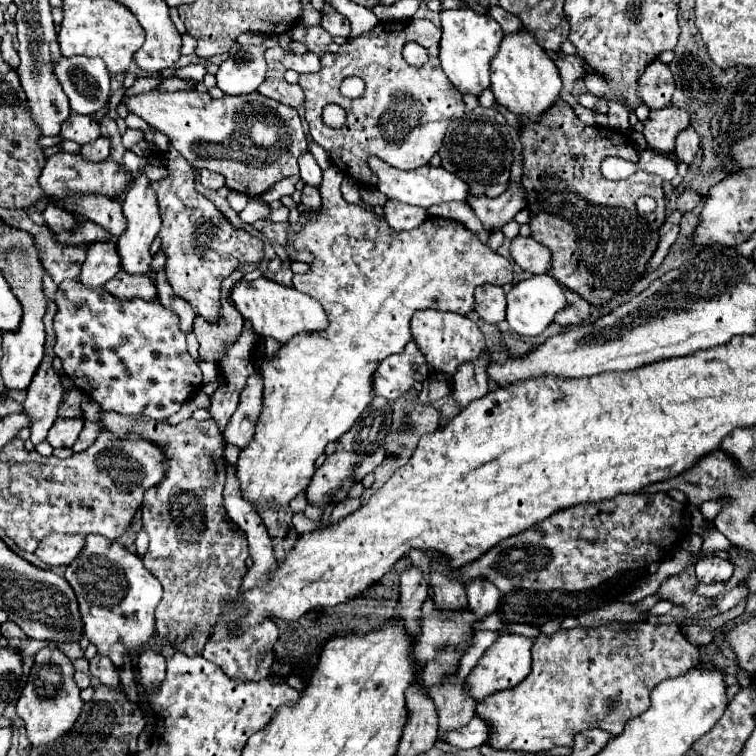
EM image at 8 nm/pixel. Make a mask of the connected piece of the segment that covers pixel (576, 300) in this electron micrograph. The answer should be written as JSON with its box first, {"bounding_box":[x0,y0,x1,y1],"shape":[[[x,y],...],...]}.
{"bounding_box":[555,291,591,327],"shape":[[[567,291],[565,299],[567,299],[567,305],[565,305],[565,309],[561,309],[555,315],[555,323],[567,327],[567,325],[577,325],[577,323],[581,323],[583,319],[589,317],[591,305],[581,295],[577,295],[573,291]]]}

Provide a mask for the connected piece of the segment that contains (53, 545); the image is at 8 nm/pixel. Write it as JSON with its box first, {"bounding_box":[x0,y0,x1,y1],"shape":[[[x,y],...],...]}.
{"bounding_box":[35,533,85,565],"shape":[[[51,533],[41,539],[35,555],[47,565],[69,565],[79,555],[79,549],[83,549],[83,541],[85,537],[79,535]]]}

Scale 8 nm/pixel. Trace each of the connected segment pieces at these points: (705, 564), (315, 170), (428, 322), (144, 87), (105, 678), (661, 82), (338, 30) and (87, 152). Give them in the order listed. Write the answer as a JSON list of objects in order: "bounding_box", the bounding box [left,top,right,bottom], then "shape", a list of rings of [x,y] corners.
[{"bounding_box":[695,555,733,583],"shape":[[[719,555],[701,557],[695,565],[699,583],[721,583],[733,575],[733,563]]]},{"bounding_box":[299,151,321,187],"shape":[[[309,151],[299,157],[299,175],[301,175],[301,179],[303,179],[307,185],[319,187],[319,181],[321,181],[321,167],[317,165],[315,157],[313,157]]]},{"bounding_box":[411,309,485,375],"shape":[[[425,309],[425,311],[415,311],[411,317],[411,333],[423,355],[427,357],[431,371],[443,371],[449,375],[455,375],[455,369],[463,361],[471,361],[479,355],[479,351],[485,349],[483,333],[479,327],[457,313],[447,313],[447,311],[435,311],[435,309]]]},{"bounding_box":[123,77,163,99],"shape":[[[140,77],[138,78],[132,87],[126,89],[123,99],[143,92],[149,92],[160,85],[163,78],[157,77]]]},{"bounding_box":[91,655,119,685],"shape":[[[95,655],[91,661],[91,675],[95,675],[103,685],[119,685],[119,673],[117,673],[117,667],[111,663],[109,657],[103,657],[103,655]]]},{"bounding_box":[639,59,675,109],"shape":[[[655,59],[645,73],[639,77],[639,97],[651,109],[661,109],[671,105],[671,95],[675,91],[675,81],[671,69]]]},{"bounding_box":[321,3,351,37],"shape":[[[325,3],[325,7],[321,9],[321,27],[333,37],[349,37],[351,31],[349,19],[337,13],[329,3]]]},{"bounding_box":[81,137,111,161],"shape":[[[99,137],[97,141],[83,145],[81,155],[87,159],[93,159],[93,161],[103,161],[109,157],[109,151],[111,151],[111,141],[107,137]]]}]

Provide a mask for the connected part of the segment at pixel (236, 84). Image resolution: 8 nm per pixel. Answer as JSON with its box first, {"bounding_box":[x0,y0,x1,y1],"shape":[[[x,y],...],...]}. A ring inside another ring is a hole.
{"bounding_box":[215,45,267,95],"shape":[[[257,45],[235,47],[215,75],[217,87],[227,95],[245,95],[257,91],[267,73],[263,53],[265,51]]]}

